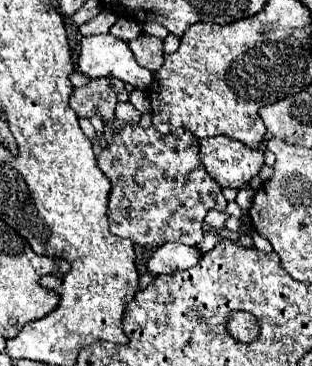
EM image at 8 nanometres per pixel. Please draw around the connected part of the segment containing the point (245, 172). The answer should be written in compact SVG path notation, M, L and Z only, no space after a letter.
M213 136L201 140L199 156L221 188L243 188L263 166L265 142L267 138L257 148L249 148L227 136Z

